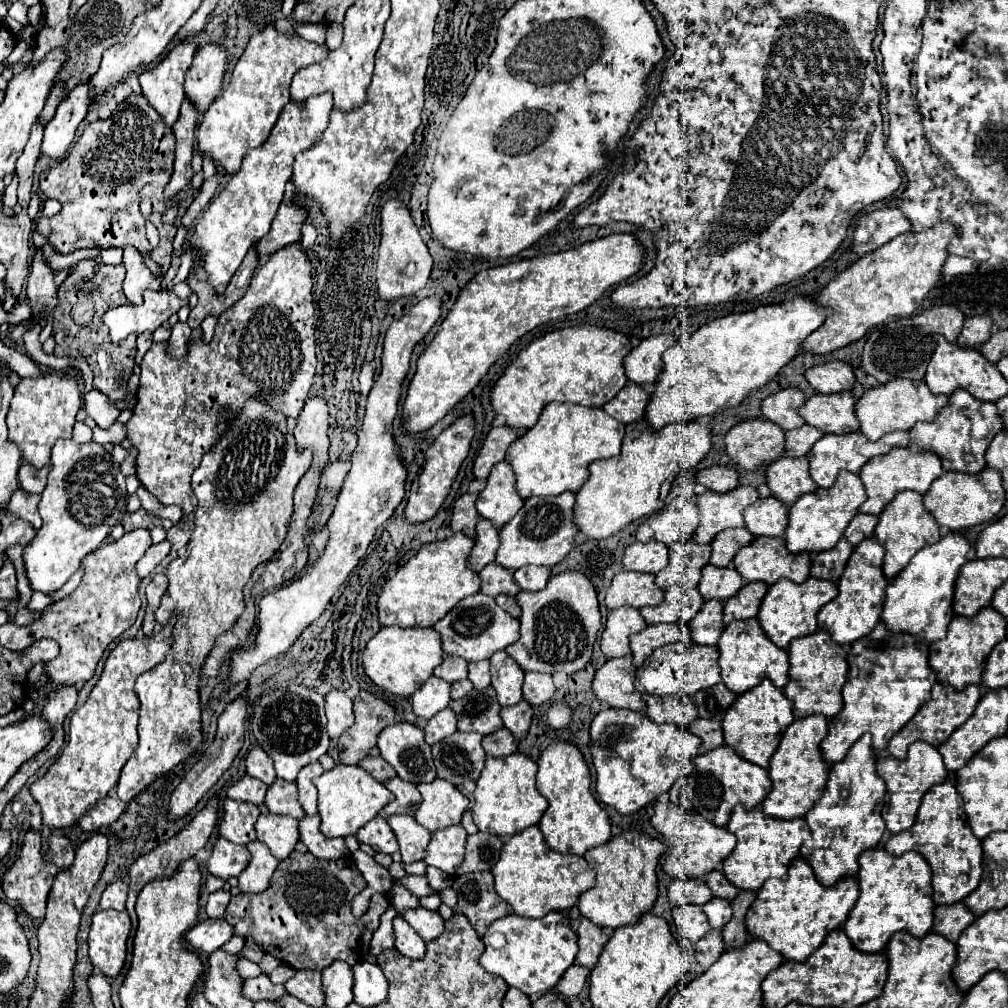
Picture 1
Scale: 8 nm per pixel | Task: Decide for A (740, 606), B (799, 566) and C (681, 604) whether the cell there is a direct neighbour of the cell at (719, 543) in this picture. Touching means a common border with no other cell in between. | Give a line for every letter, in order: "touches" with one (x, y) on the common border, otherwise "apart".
A: apart
B: touches (738, 550)
C: apart

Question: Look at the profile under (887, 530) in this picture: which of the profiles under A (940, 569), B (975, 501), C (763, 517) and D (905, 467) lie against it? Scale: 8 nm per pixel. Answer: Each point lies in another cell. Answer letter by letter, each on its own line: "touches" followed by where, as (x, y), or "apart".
A: touches (912, 557)
B: touches (929, 512)
C: apart
D: touches (896, 495)

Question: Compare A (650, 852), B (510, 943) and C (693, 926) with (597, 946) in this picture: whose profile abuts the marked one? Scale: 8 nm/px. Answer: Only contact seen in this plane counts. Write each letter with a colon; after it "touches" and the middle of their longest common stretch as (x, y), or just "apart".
A: touches (593, 922)
B: touches (577, 947)
C: apart

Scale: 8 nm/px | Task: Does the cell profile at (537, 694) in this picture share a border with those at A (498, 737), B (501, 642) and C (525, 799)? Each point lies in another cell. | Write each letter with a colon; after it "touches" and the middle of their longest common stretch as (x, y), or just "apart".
A: apart
B: apart
C: apart

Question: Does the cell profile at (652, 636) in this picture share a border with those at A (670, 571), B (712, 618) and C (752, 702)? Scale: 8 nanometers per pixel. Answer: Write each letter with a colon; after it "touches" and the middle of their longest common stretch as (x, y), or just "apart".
A: apart
B: touches (687, 634)
C: apart

